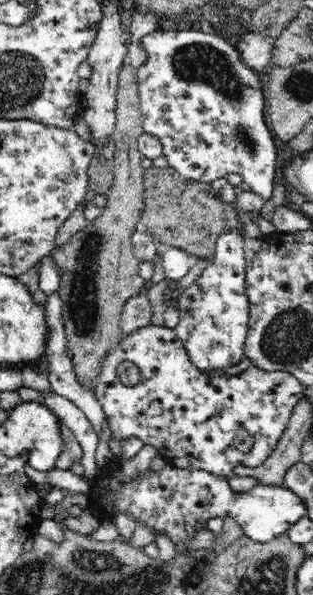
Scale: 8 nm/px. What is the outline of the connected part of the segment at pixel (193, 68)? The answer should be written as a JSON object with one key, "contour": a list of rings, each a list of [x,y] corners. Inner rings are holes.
{"contour":[[[197,27],[156,29],[141,39],[143,48],[149,54],[147,64],[137,72],[142,127],[145,133],[159,139],[168,166],[181,176],[201,183],[211,183],[233,173],[241,175],[251,192],[267,200],[274,189],[279,156],[277,144],[263,117],[265,102],[259,75],[242,60],[241,52],[229,45],[226,39],[217,34],[203,34]]]}

